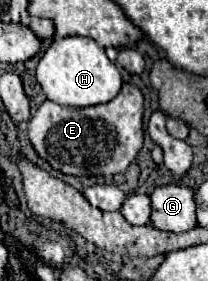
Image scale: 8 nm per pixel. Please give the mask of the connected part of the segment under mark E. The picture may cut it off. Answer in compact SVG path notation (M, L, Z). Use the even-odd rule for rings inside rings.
M123 84L121 92L107 104L71 108L59 106L51 100L45 100L29 120L29 140L35 152L47 160L55 170L71 176L113 176L123 174L131 162L135 162L137 152L143 146L143 94L133 84Z

